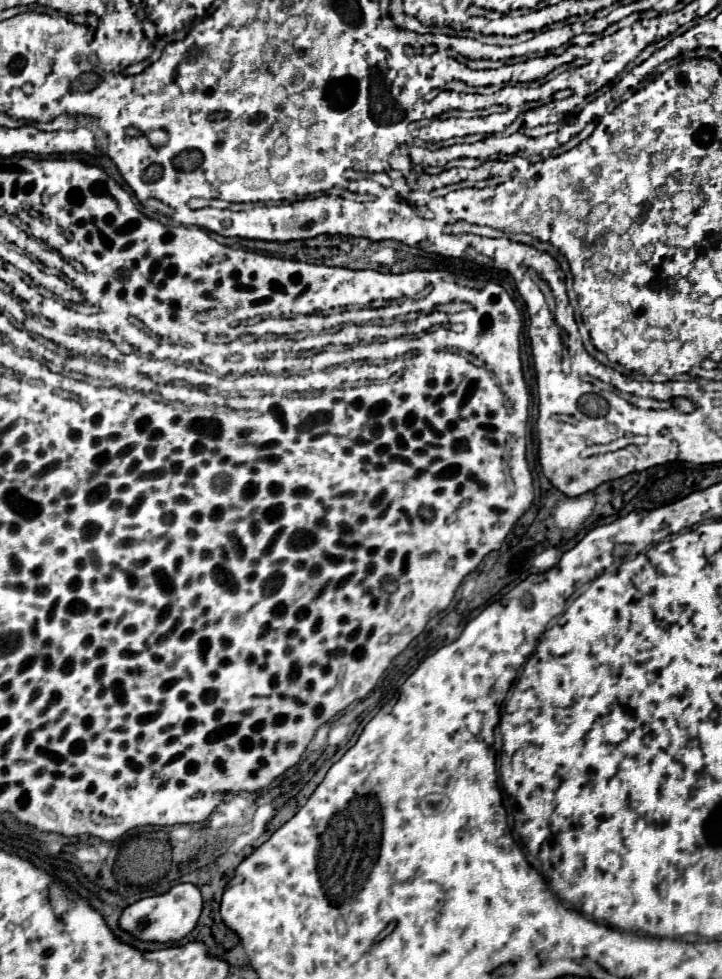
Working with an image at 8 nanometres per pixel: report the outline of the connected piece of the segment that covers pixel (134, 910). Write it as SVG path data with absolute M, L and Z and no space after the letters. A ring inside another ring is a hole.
M176 884L164 894L142 898L142 900L130 904L120 916L120 928L140 940L150 940L150 942L182 940L188 932L194 930L194 926L200 918L200 912L202 912L202 904L204 902L202 902L202 894L200 894L198 886Z

